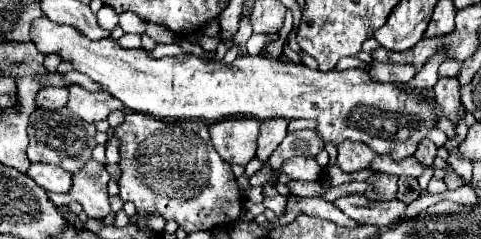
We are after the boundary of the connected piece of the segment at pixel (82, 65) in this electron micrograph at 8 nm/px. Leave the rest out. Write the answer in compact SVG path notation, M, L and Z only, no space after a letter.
M45 16L33 20L31 24L31 42L37 46L37 50L45 56L57 54L63 62L71 62L73 70L87 74L93 82L101 86L103 92L109 92L111 96L119 98L131 112L149 114L163 120L207 120L217 122L231 116L251 116L257 120L269 120L269 118L285 118L285 120L315 120L315 130L323 138L323 142L339 144L347 138L367 144L377 154L393 156L395 160L413 156L419 142L429 134L431 128L435 128L435 122L439 120L439 110L435 106L435 100L429 94L423 92L407 92L401 86L395 84L381 84L371 78L367 70L353 68L353 70L311 70L305 64L293 64L293 62L279 62L265 56L239 56L231 64L223 64L221 60L205 62L203 58L195 54L181 54L181 56L163 56L153 58L147 50L135 48L127 50L117 44L113 38L101 38L101 40L89 40L83 36L77 28L55 24L47 20Z

